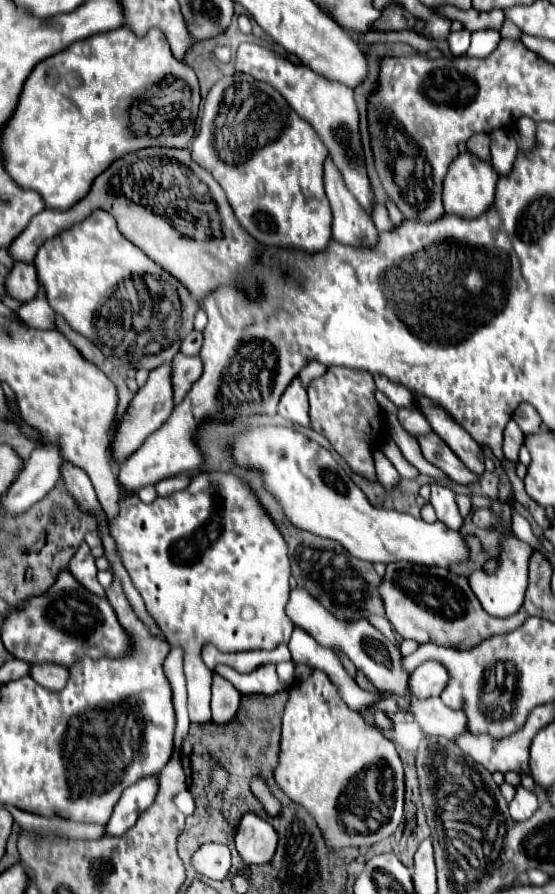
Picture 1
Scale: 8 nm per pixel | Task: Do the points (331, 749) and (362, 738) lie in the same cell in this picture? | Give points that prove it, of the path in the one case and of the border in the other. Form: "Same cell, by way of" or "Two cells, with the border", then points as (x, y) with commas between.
Same cell, by way of (346, 738)

